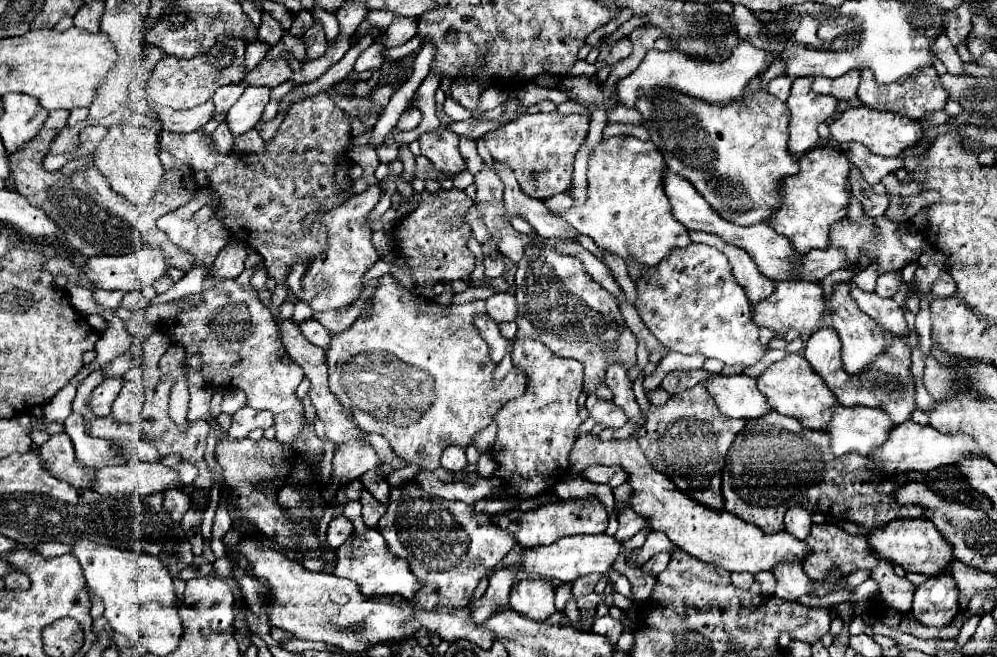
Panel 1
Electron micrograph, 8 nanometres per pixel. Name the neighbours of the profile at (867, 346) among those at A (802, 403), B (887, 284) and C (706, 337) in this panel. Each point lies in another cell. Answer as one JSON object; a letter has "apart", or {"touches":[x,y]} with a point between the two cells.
{"A":"apart","B":"apart","C":"apart"}

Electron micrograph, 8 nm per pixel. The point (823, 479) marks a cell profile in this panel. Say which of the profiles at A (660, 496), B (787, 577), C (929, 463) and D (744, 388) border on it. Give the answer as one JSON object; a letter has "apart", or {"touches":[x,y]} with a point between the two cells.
{"A":{"touches":[752,522]},"B":"apart","C":{"touches":[880,469]},"D":{"touches":[761,416]}}

